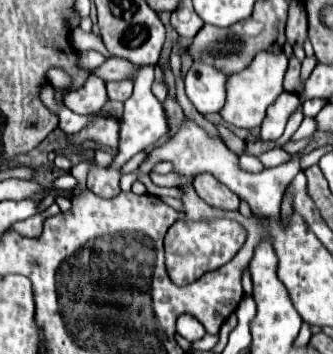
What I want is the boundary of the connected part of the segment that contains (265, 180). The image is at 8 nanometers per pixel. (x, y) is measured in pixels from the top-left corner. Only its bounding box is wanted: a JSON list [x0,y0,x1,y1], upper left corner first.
[119,118,299,220]

